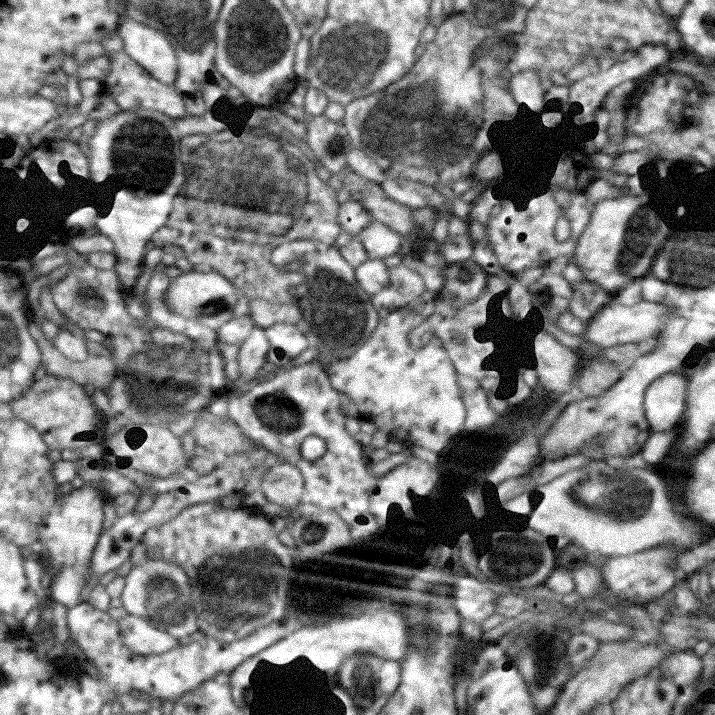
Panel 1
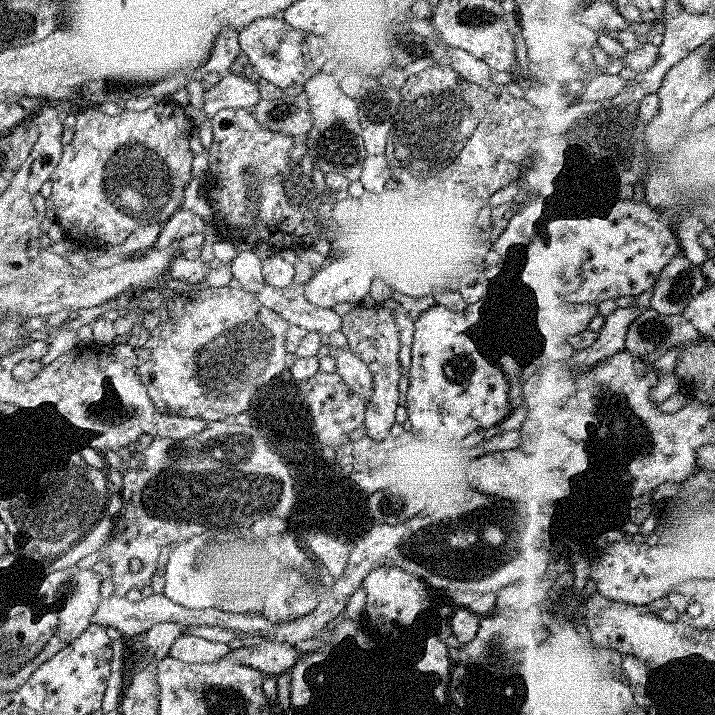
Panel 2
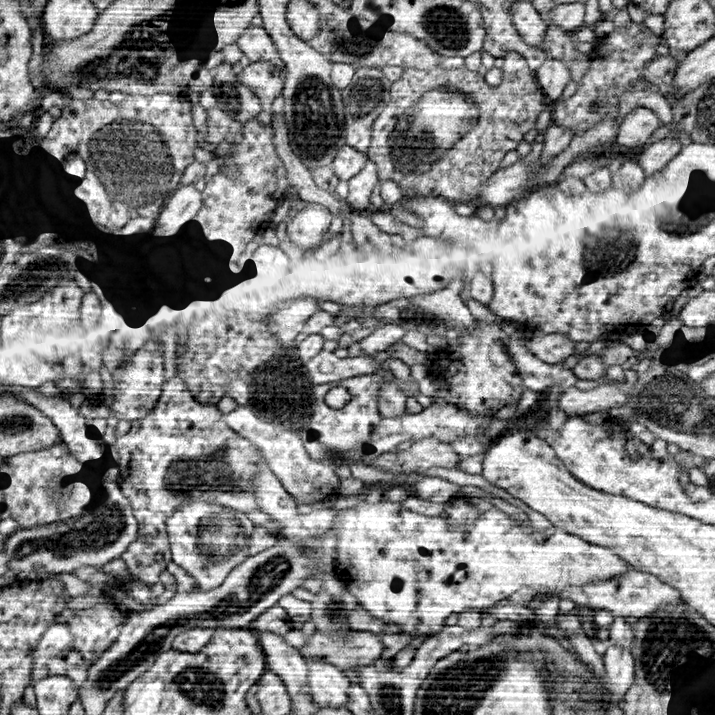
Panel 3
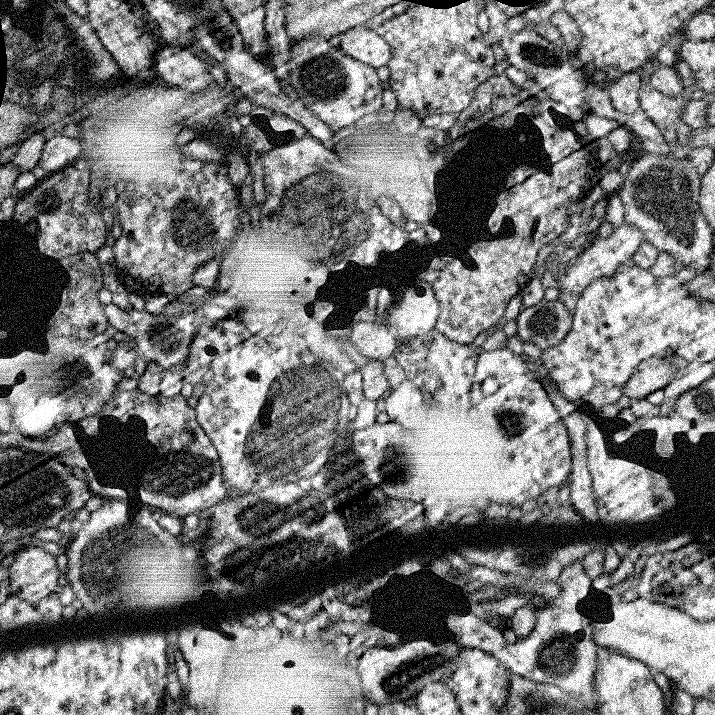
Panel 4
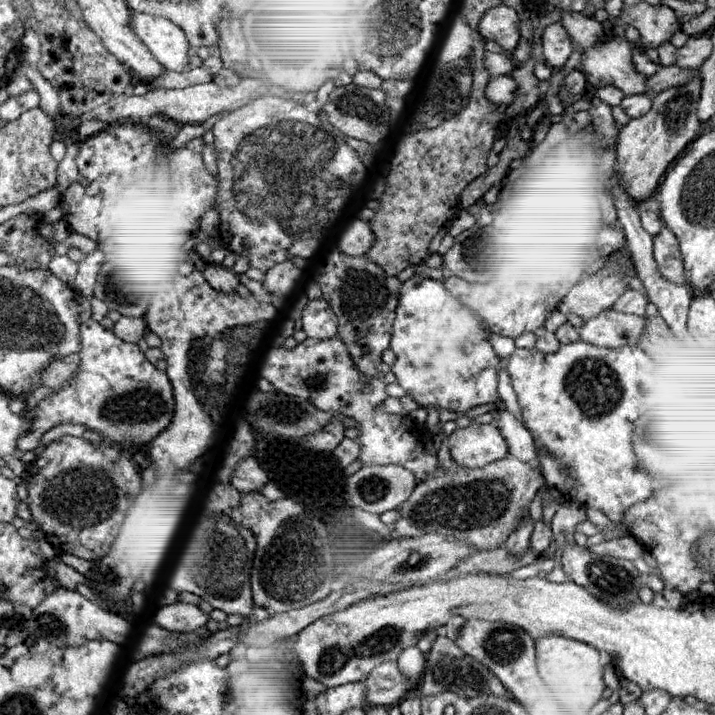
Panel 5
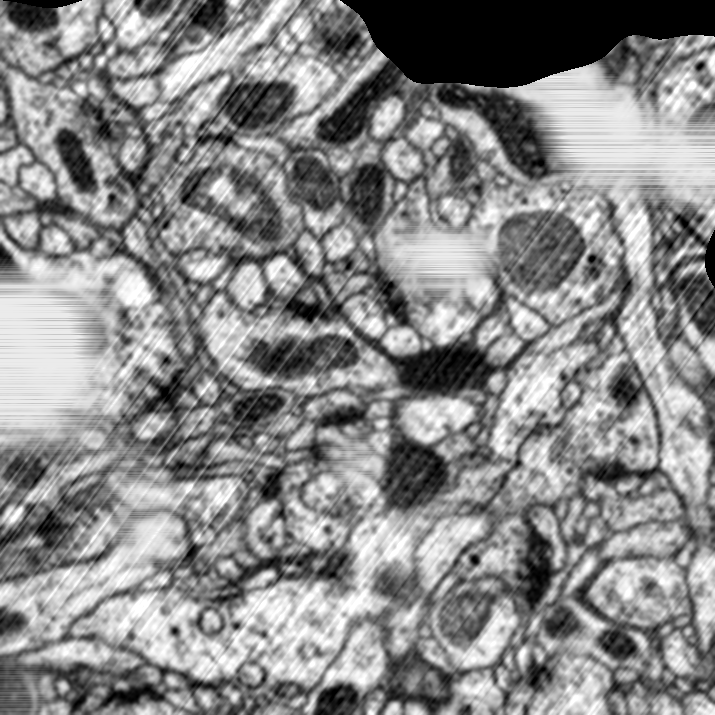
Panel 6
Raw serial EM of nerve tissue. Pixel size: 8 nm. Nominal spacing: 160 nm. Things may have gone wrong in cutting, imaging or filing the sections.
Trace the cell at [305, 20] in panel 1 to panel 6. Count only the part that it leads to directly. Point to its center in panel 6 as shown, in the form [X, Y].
[389, 114]

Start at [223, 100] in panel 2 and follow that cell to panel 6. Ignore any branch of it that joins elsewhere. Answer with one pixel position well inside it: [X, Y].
[406, 164]

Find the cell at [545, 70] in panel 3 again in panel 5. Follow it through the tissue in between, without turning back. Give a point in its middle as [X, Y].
[557, 45]

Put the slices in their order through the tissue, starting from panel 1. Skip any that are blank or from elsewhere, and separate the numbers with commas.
1, 5, 4, 2, 3, 6

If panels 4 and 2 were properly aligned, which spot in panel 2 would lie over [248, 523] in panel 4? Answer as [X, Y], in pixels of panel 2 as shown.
[183, 459]

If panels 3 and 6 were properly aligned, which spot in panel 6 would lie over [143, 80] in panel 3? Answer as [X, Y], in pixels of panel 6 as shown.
[535, 173]

